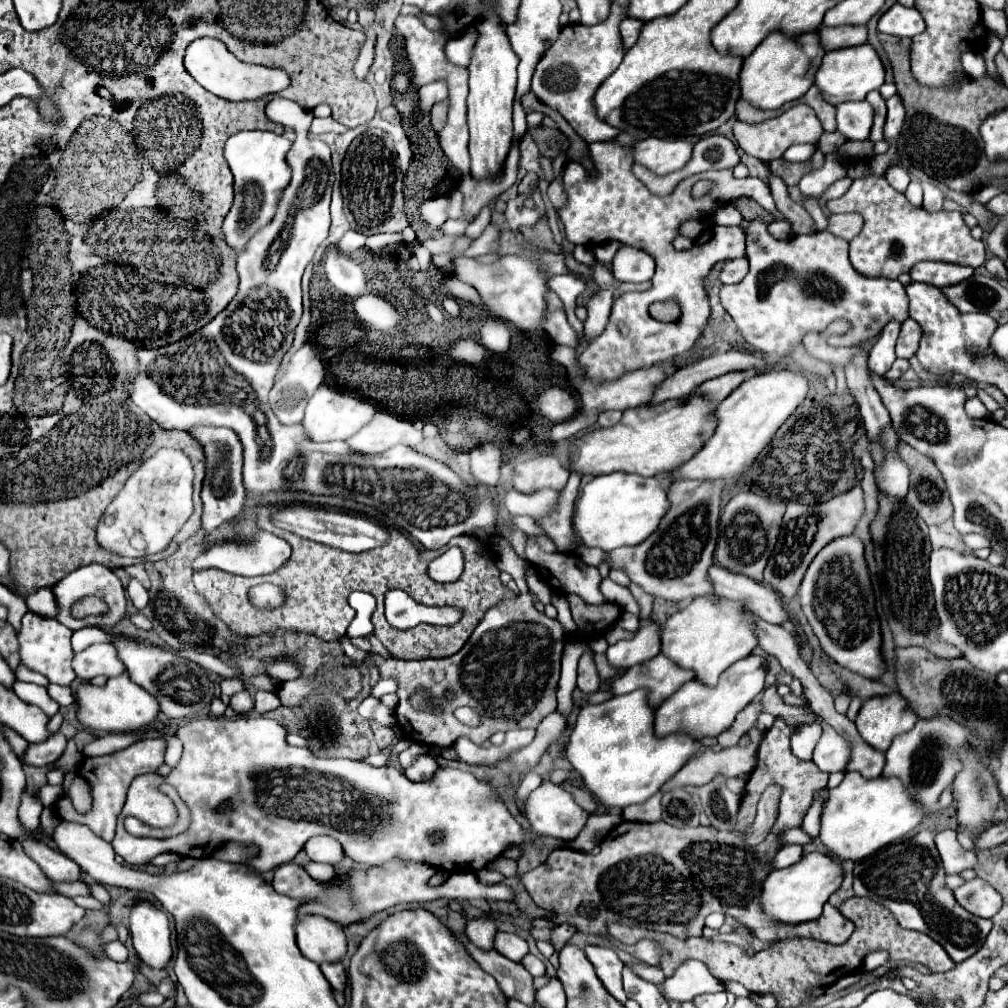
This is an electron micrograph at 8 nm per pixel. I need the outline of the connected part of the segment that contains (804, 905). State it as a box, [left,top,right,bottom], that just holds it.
[760,852,844,924]

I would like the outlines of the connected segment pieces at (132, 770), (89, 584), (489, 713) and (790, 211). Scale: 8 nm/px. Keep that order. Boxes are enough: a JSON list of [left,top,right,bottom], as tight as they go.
[[56,738,166,842],[54,564,126,630],[372,540,564,748],[768,172,816,234]]

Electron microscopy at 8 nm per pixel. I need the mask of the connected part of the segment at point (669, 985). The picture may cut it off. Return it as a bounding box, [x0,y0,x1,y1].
[664,960,724,1002]

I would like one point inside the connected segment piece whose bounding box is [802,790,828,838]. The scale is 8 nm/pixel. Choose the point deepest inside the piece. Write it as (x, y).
(811, 825)

